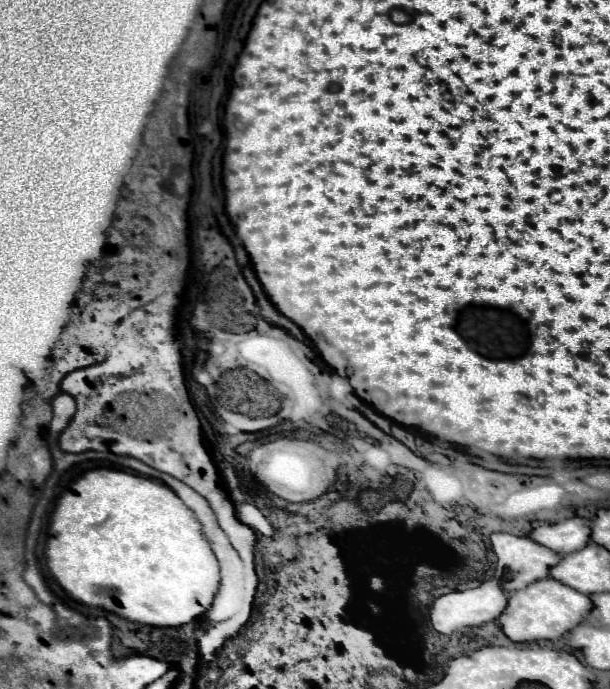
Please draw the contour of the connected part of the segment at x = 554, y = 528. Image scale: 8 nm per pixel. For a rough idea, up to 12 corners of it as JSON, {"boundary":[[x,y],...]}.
{"boundary":[[588,520],[538,526],[530,538],[558,554],[590,544]]}

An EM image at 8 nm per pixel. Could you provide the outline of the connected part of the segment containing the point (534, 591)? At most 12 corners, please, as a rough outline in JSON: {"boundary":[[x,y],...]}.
{"boundary":[[558,582],[512,592],[498,618],[514,642],[558,640],[594,604]]}

